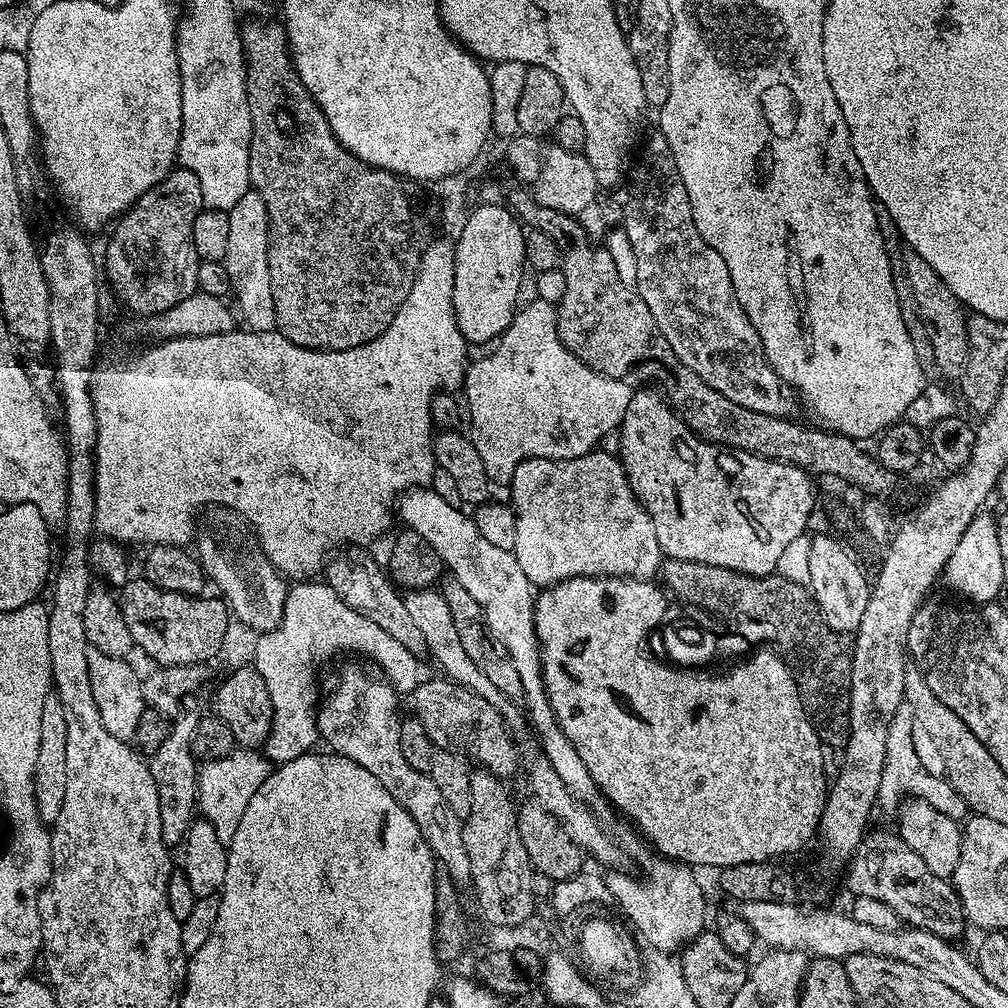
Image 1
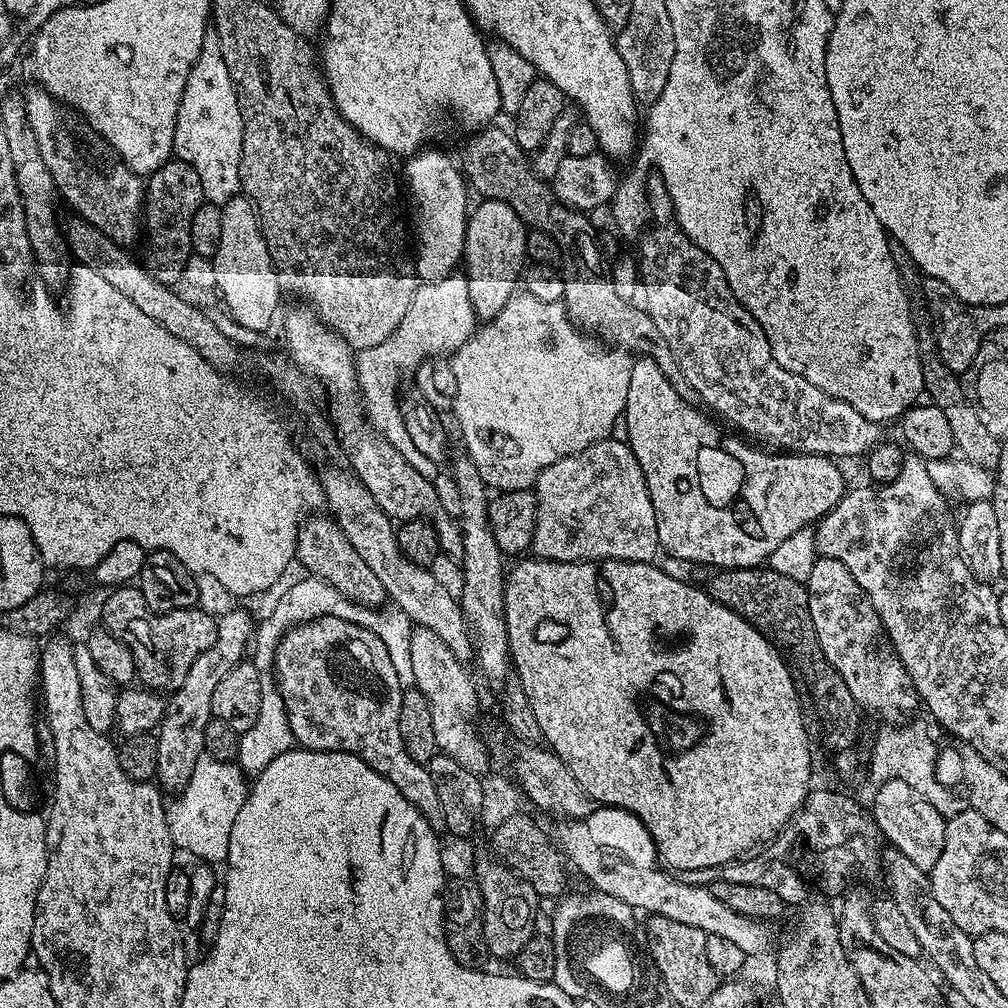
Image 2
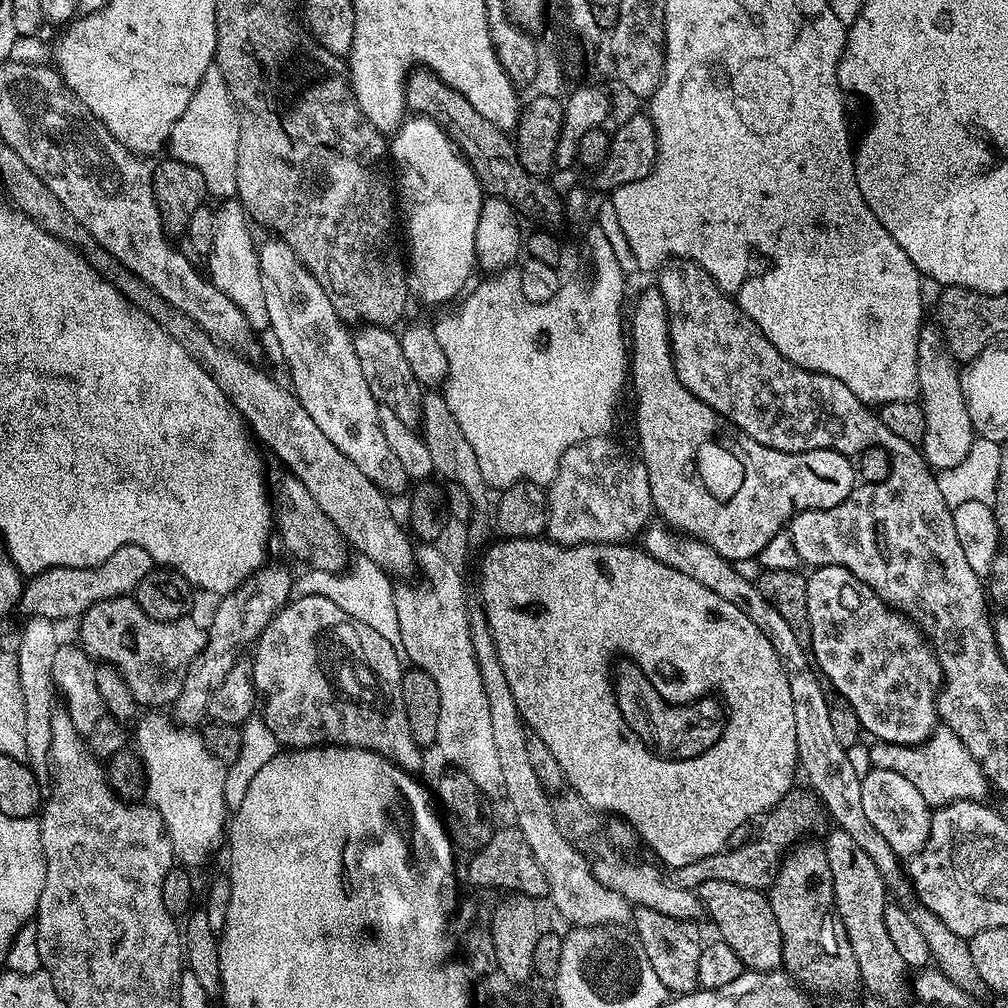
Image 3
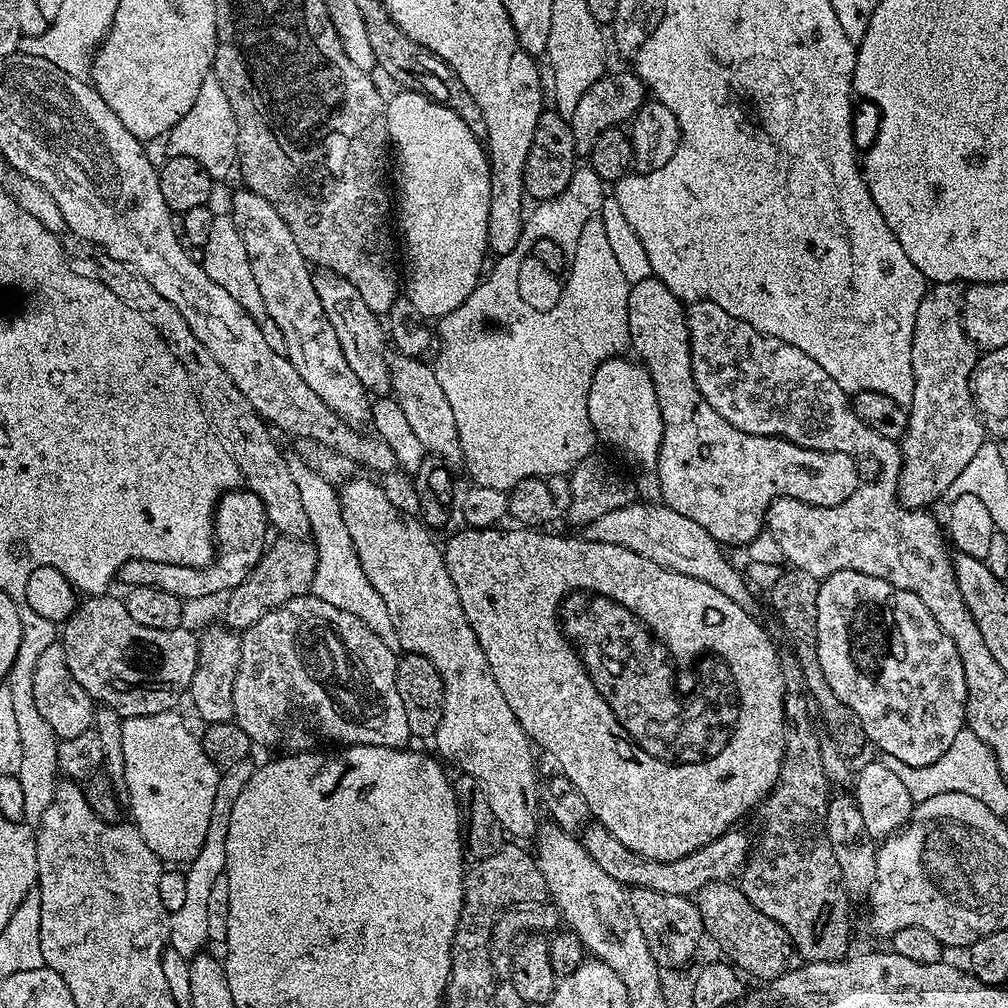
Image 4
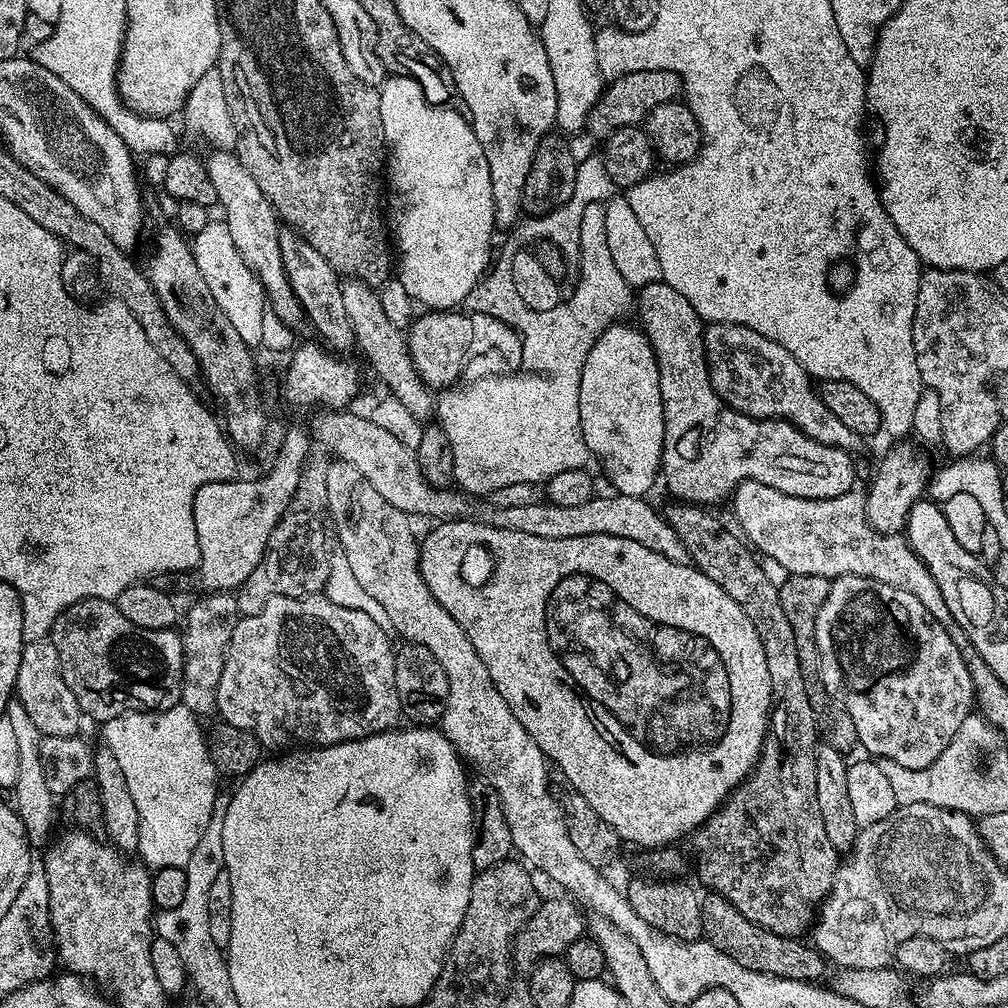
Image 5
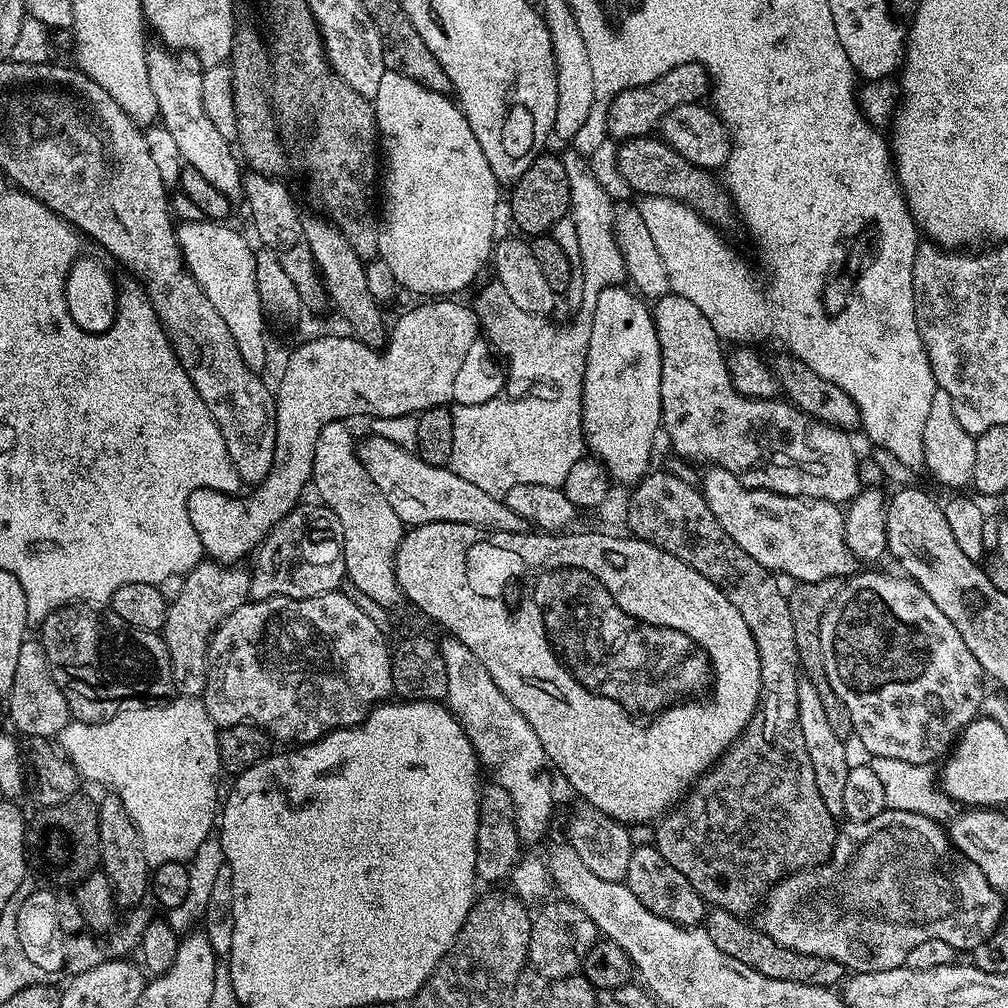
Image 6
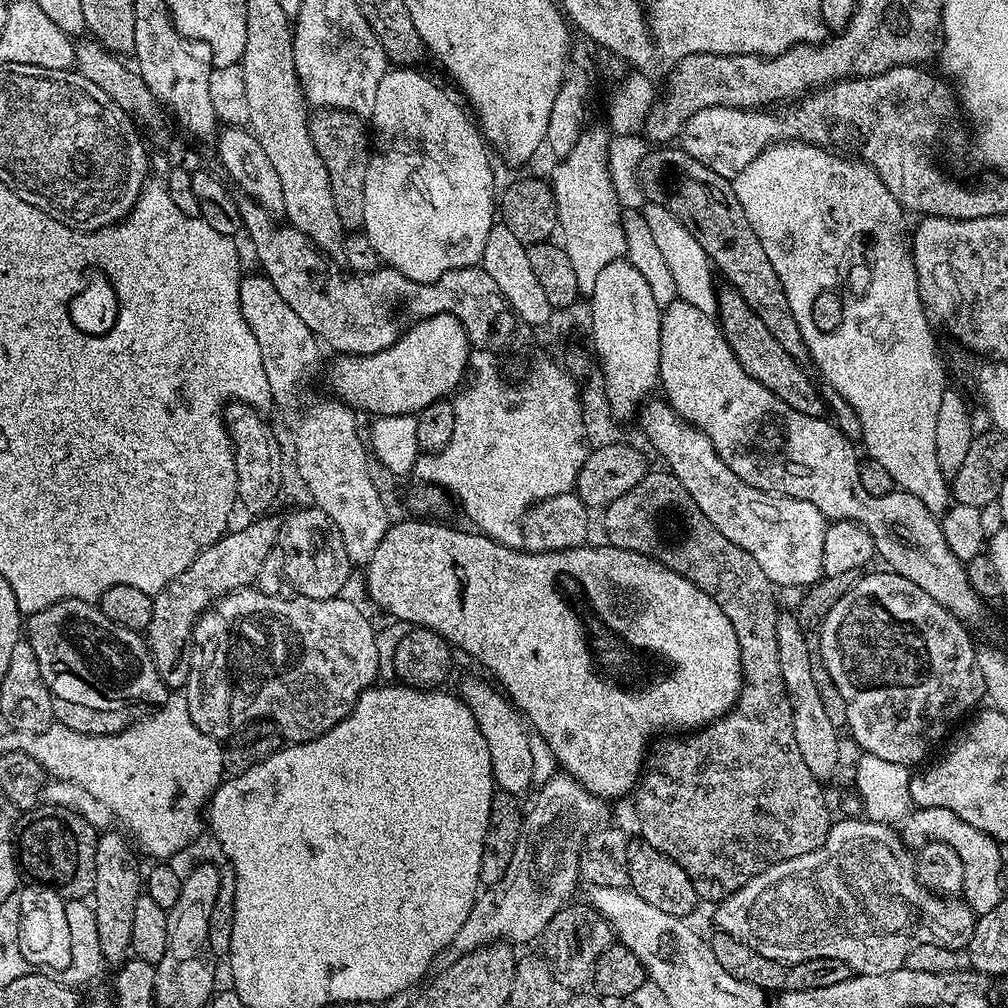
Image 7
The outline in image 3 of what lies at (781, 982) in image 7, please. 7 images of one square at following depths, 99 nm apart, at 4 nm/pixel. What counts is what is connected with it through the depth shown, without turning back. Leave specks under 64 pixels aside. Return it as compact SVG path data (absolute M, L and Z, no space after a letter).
M702 882L698 890L706 916L716 923L719 939L729 944L744 963L745 969L754 972L775 972L783 965L782 930L778 930L778 918L770 910L767 895L759 888L738 886L738 882Z

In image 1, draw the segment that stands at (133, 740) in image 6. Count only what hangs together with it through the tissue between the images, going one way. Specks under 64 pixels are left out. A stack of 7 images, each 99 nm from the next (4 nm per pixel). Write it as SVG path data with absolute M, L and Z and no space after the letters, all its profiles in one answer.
M254 748L232 749L226 758L209 760L198 772L198 812L203 819L214 828L218 838L227 846L234 838L234 830L238 830L238 822L242 818L246 805L258 786L266 782L266 778L272 773L274 765L263 751Z

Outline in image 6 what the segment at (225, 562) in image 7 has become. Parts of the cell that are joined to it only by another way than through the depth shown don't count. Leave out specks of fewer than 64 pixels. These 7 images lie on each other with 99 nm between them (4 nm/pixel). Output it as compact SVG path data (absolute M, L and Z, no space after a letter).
M201 562L183 577L180 589L176 597L171 597L166 622L162 629L162 635L166 642L166 650L170 654L170 670L174 678L174 686L181 696L203 697L206 686L206 670L208 669L208 643L216 632L216 627L225 620L238 606L247 604L250 597L250 582L252 581L249 569L244 566L229 566L217 562Z

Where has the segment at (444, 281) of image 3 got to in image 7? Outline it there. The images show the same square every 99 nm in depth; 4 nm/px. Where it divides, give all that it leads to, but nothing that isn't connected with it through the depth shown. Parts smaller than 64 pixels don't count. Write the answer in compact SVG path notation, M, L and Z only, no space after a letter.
M396 66L385 71L382 82L378 82L378 94L374 97L374 110L370 117L370 128L374 133L374 147L371 149L366 170L366 194L364 195L366 214L364 215L362 235L370 238L370 246L374 246L374 250L378 250L381 261L387 267L398 269L402 274L406 274L406 278L410 278L414 282L429 284L442 278L442 274L446 274L450 270L471 268L483 261L486 238L498 216L498 187L496 188L496 176L492 173L492 164L488 161L489 145L479 127L474 123L473 117L467 111L464 113L430 77L423 76L422 73L416 71L420 70L412 66Z

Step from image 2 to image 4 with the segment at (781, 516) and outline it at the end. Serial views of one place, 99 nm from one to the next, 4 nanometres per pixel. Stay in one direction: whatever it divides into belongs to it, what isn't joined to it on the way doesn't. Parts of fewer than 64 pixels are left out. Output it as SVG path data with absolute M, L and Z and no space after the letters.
M655 276L629 287L628 342L631 351L636 351L635 359L648 369L654 382L654 394L658 394L658 410L662 414L664 429L654 469L654 475L660 479L659 499L678 510L678 514L686 514L686 518L698 522L698 526L702 526L702 530L706 530L706 534L710 534L719 544L747 546L765 527L766 513L772 501L783 496L801 500L803 504L829 508L846 502L846 498L854 494L858 481L853 457L841 452L810 450L776 436L746 434L730 426L730 422L726 422L726 418L722 418L722 414L718 414L718 410L714 410L706 398L702 398L692 373L685 305Z

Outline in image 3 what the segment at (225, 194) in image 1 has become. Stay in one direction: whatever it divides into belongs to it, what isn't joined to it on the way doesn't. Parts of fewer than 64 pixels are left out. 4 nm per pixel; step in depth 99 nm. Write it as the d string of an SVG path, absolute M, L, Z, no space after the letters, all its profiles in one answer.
M205 82L198 86L190 106L174 122L172 134L166 145L171 159L186 162L202 174L205 182L212 180L235 181L238 176L238 134L240 133L240 115L232 104L232 96L223 82Z

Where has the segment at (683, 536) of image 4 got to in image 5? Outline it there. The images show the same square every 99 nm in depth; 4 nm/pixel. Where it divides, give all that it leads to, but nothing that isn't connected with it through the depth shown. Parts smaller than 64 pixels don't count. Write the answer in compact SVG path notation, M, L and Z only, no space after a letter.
M593 495L592 499L582 502L582 506L554 506L547 502L537 502L530 506L493 507L490 522L502 530L534 534L534 538L582 538L590 534L630 538L630 542L642 542L646 550L662 554L662 558L670 558L679 564L689 563L686 546L663 511L655 512L643 496L611 495Z

